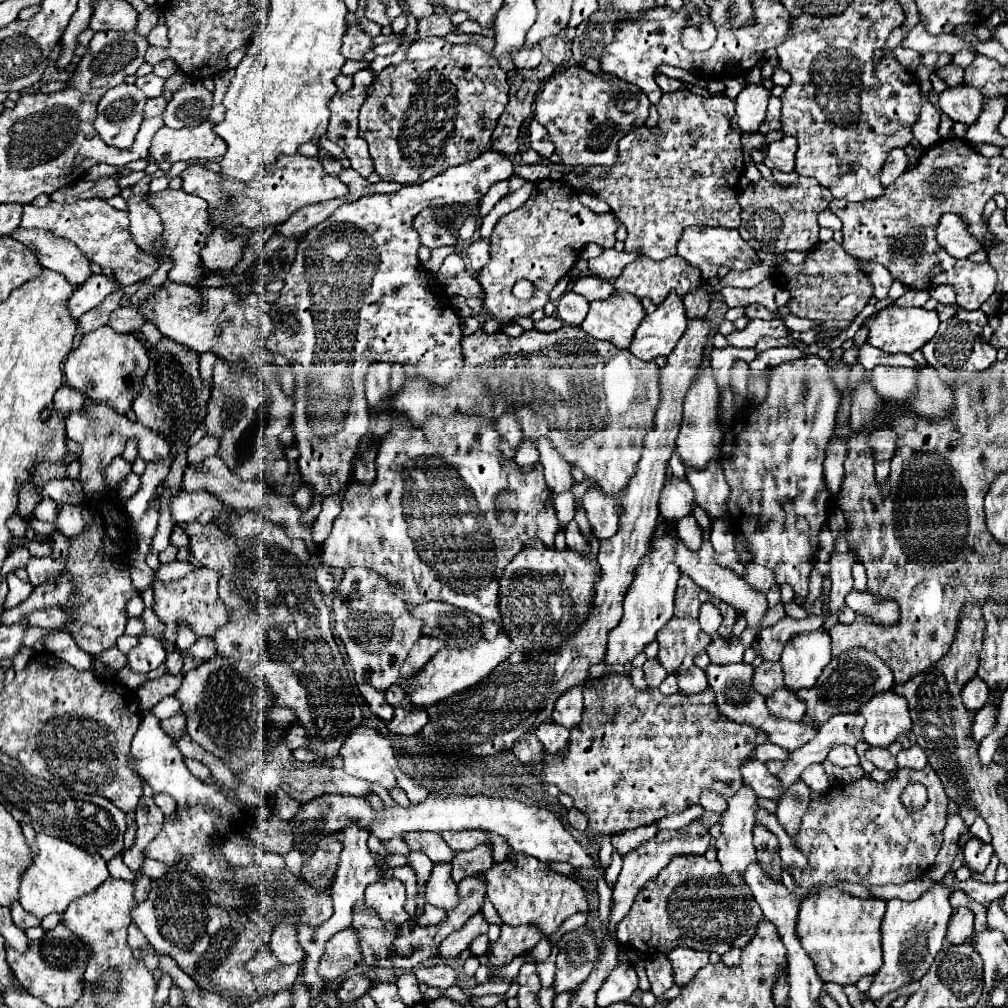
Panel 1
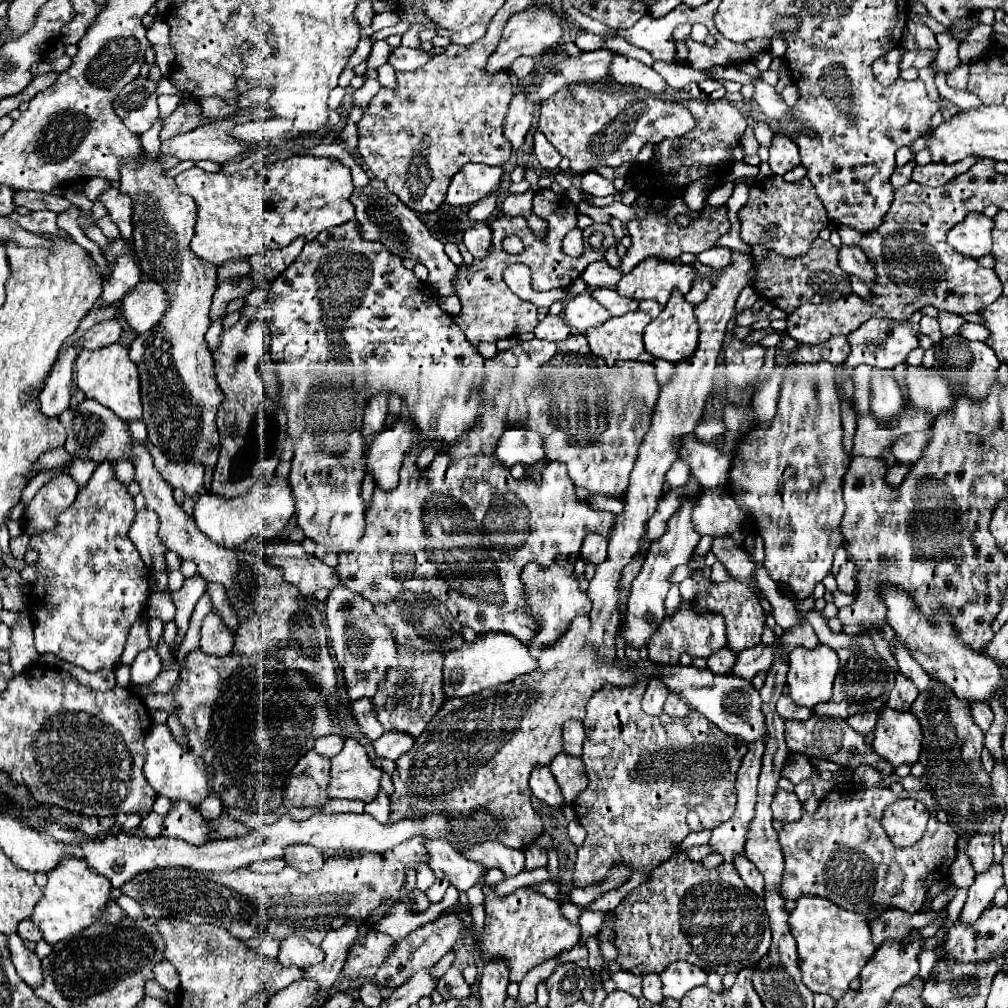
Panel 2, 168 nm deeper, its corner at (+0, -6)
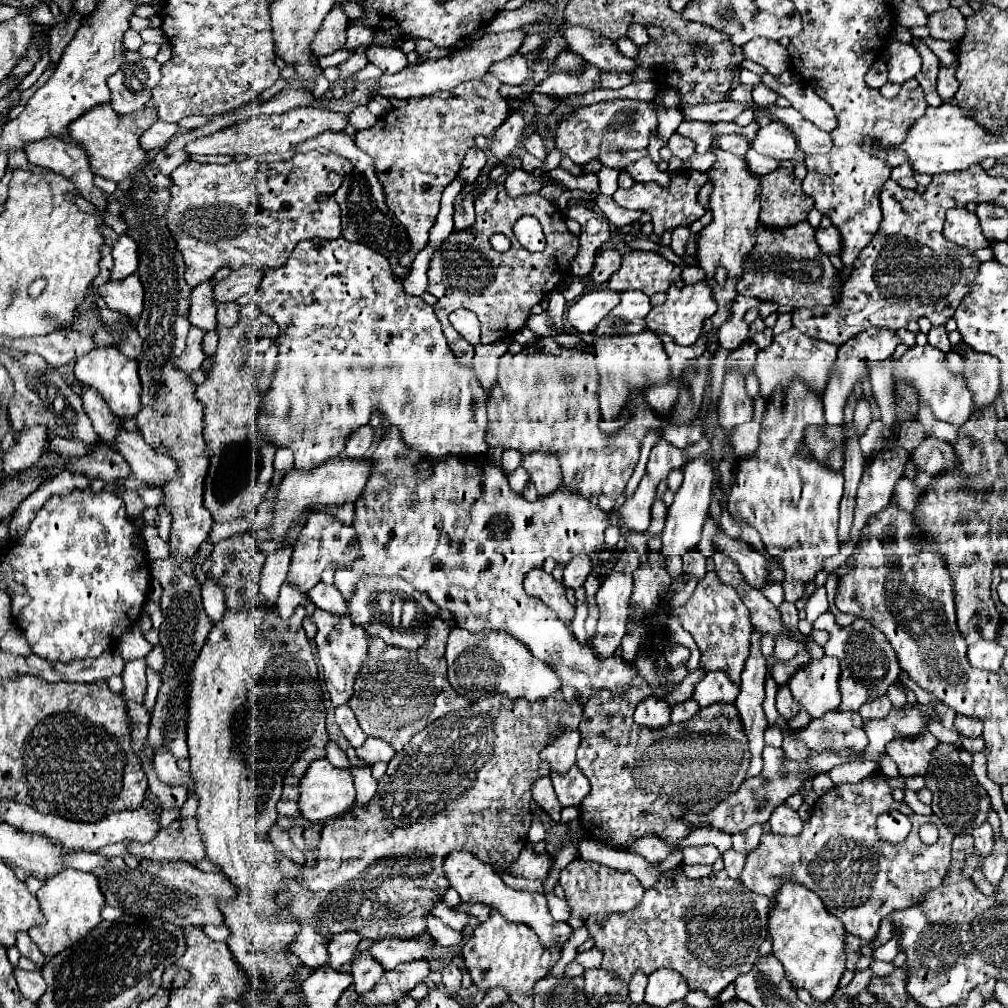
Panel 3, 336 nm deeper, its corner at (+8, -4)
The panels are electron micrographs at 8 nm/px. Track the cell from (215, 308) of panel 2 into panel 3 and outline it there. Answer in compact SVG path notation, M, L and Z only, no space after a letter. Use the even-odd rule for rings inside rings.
M191 327L189 339L187 339L187 349L183 353L183 359L179 359L179 365L183 371L195 371L205 361L205 353L201 349L201 341L203 341L205 333L207 331L201 327Z

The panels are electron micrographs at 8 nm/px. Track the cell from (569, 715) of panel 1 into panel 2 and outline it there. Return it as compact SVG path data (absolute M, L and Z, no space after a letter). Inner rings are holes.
M567 721L567 723L563 725L563 753L571 755L571 757L581 757L583 739L585 739L583 723Z

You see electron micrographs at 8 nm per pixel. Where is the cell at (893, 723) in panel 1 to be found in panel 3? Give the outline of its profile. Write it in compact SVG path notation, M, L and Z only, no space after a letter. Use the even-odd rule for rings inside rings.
M925 731L919 737L897 737L887 745L887 755L897 763L899 773L925 775L929 769L931 751L937 747L937 739Z

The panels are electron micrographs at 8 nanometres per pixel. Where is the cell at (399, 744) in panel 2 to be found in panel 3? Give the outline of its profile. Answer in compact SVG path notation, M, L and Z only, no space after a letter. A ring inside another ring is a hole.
M367 737L367 741L363 743L363 747L357 749L357 755L361 759L365 759L367 763L377 763L377 761L389 761L393 755L395 755L395 749L387 743L387 741L381 741L381 739L375 739L375 737Z

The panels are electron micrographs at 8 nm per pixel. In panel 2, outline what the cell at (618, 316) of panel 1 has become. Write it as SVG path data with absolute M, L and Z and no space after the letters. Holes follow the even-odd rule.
M631 311L621 317L611 317L601 327L587 331L589 347L597 357L605 359L609 367L625 359L653 363L655 357L647 355L643 347L643 329L649 321L651 317L643 311Z

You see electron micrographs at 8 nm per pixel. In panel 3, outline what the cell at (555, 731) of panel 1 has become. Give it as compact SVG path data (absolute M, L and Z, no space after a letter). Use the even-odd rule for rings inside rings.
M573 765L565 775L561 773L551 773L549 775L551 781L553 781L553 787L555 787L555 793L557 793L557 799L563 807L567 805L573 805L573 807L579 807L581 805L581 799L589 793L589 781L587 777L583 775L583 771Z

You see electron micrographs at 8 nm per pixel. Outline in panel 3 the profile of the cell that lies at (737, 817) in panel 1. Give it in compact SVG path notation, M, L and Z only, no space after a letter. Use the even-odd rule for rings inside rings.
M753 631L751 655L741 673L741 693L735 701L737 713L743 721L743 729L745 729L747 741L749 741L749 753L751 753L747 777L755 777L763 769L761 751L765 747L763 731L767 727L767 719L763 713L763 699L765 699L763 683L765 683L767 671L765 671L765 657L761 655L761 649L759 649L759 641L761 641L759 631Z

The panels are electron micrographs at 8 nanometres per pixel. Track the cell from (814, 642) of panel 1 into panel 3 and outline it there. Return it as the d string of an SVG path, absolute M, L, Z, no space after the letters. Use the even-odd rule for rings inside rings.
M835 657L811 659L807 665L799 667L787 681L793 699L807 709L811 717L821 717L825 711L835 711L841 703L837 689L839 681L839 661Z

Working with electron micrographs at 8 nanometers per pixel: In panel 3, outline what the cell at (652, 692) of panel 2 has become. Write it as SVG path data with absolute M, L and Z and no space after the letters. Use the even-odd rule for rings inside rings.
M647 697L643 699L637 709L635 709L635 721L639 725L645 725L649 729L659 729L669 725L669 703L657 697Z

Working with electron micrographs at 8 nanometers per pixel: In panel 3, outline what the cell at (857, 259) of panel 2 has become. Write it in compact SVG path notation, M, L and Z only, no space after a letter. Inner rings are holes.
M831 225L827 231L817 231L815 237L817 237L817 243L819 243L821 251L827 257L841 253L841 249L843 249L843 245L841 245L841 233L839 233L839 229L835 229L835 225Z

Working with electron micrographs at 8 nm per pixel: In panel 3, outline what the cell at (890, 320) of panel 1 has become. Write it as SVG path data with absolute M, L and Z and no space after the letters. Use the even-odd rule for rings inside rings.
M867 329L863 333L857 333L855 337L851 337L847 343L843 343L839 347L837 361L835 361L835 367L833 367L833 375L831 375L825 391L823 391L823 405L825 405L827 425L845 425L843 407L845 407L845 401L847 401L849 393L853 391L853 385L867 373L869 361L891 359L891 355L895 353L895 347L899 343L901 343L901 339L897 337L897 331L893 331L893 329Z

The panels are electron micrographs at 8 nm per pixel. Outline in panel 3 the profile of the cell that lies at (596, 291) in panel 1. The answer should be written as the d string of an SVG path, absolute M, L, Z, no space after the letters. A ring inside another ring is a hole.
M639 291L619 295L619 305L607 315L607 323L599 323L593 333L639 333L645 329L645 315L651 311L649 297Z

